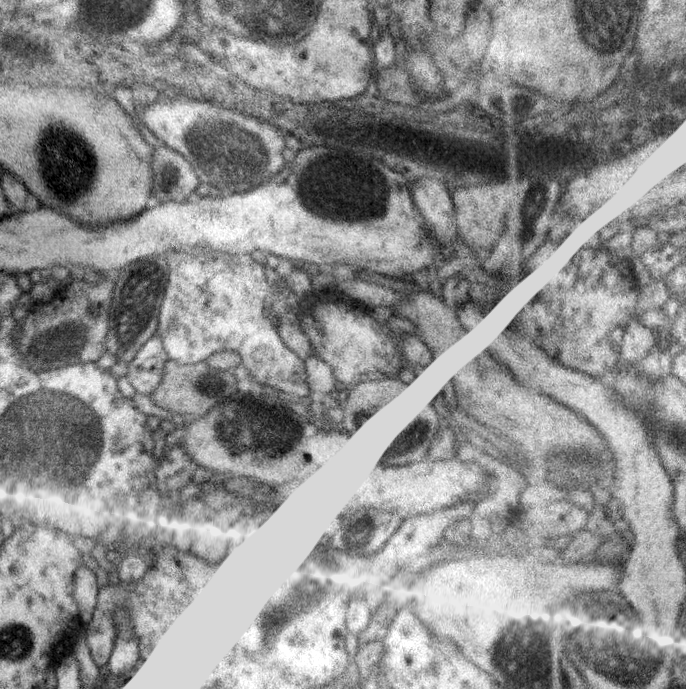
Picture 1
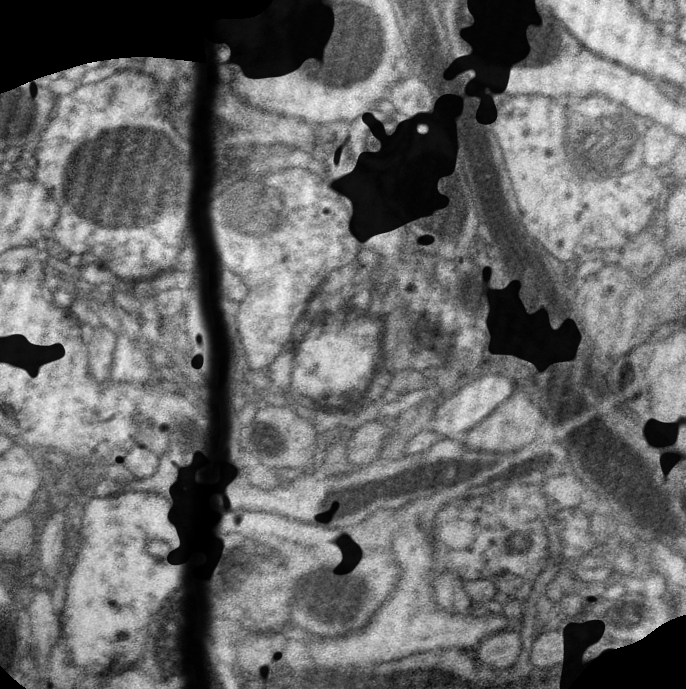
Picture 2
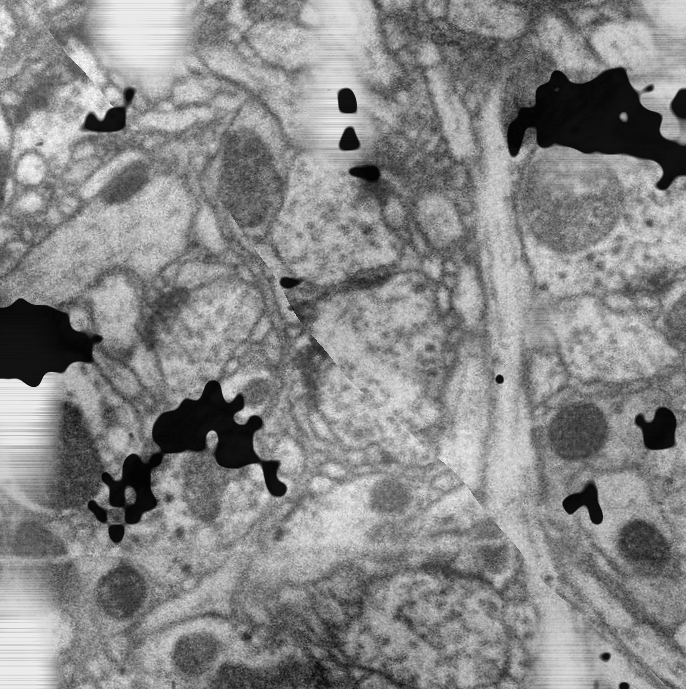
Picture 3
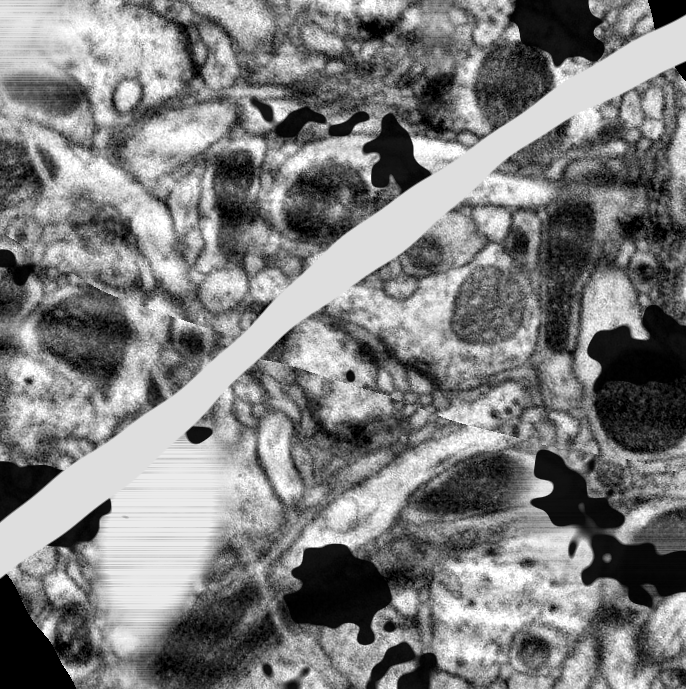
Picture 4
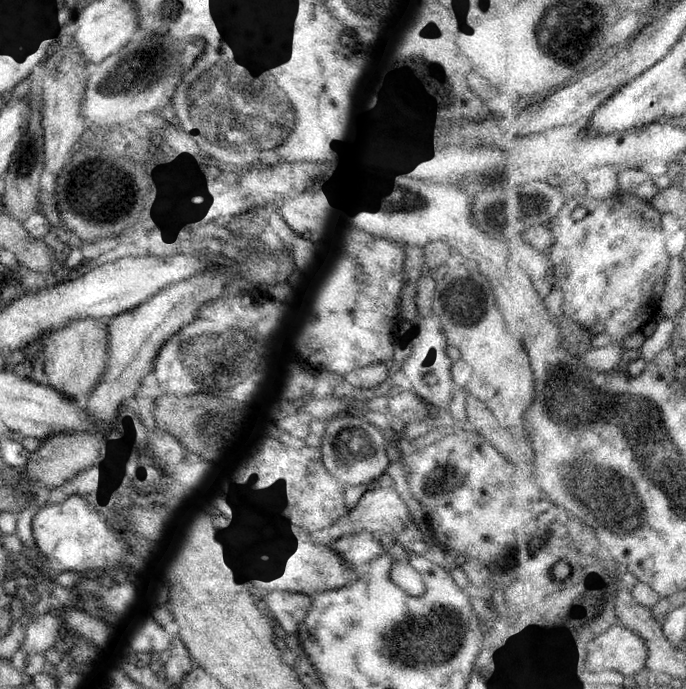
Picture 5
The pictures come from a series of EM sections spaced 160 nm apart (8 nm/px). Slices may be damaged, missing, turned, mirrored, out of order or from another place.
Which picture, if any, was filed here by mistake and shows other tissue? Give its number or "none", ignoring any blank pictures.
none

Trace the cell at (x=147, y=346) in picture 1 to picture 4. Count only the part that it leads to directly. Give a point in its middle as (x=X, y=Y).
(x=496, y=221)

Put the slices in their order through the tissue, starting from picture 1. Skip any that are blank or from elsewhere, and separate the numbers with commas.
1, 2, 4, 5, 3

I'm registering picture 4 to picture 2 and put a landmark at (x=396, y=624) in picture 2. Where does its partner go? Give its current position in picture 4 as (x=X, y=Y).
(x=59, y=377)

